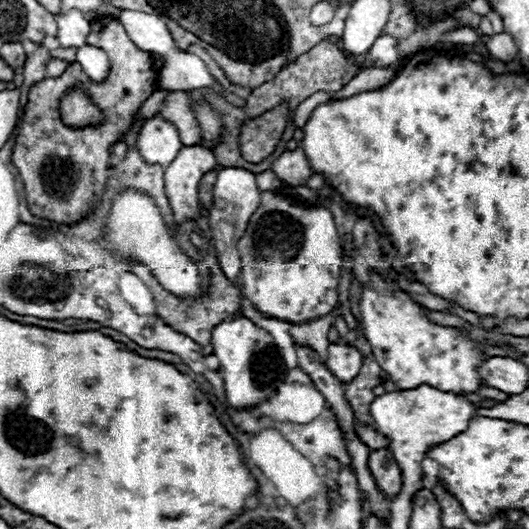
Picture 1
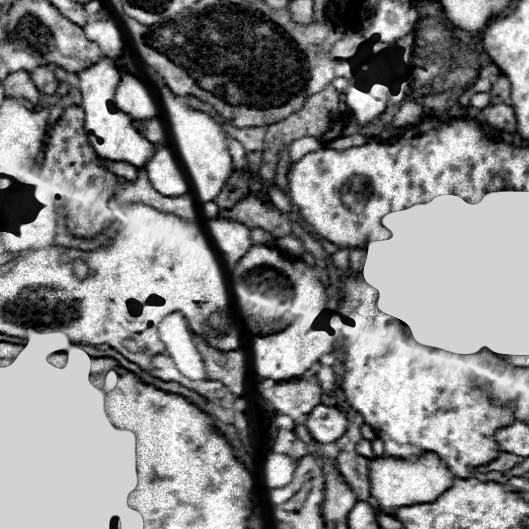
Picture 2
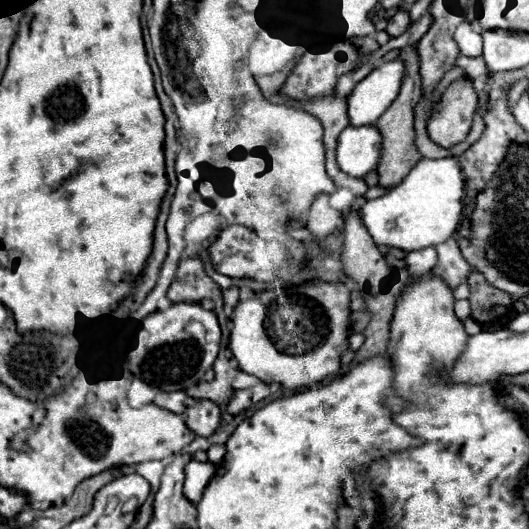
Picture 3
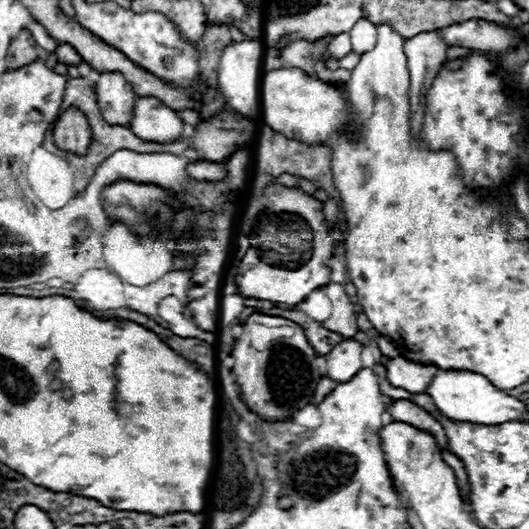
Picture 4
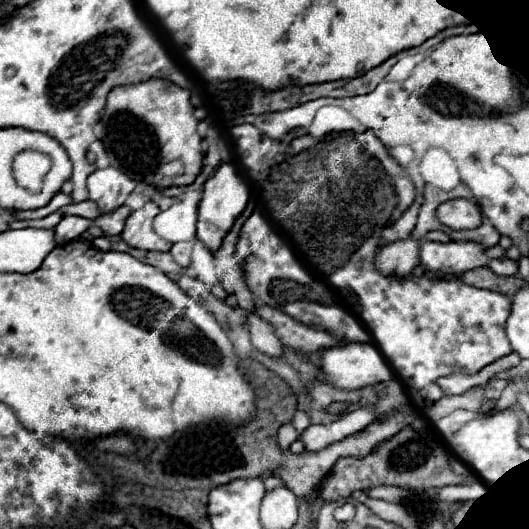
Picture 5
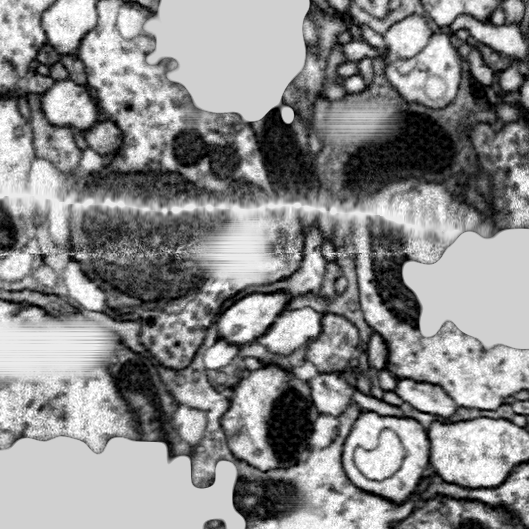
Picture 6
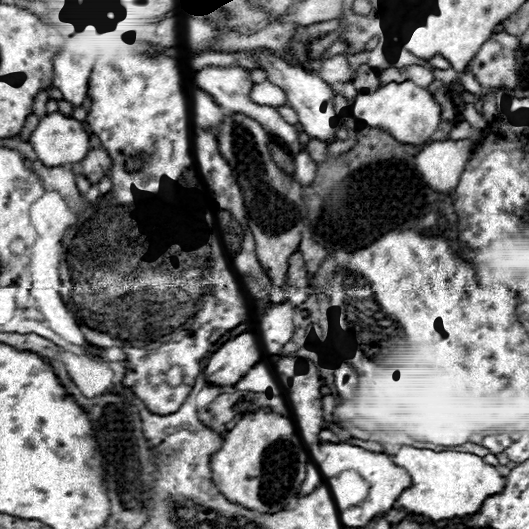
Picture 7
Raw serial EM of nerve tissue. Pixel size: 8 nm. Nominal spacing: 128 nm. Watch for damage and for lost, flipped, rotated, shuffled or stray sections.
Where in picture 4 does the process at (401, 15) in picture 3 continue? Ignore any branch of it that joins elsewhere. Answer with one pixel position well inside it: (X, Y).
(68, 54)

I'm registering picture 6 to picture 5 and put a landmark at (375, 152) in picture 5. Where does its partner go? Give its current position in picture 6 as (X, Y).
(82, 236)

